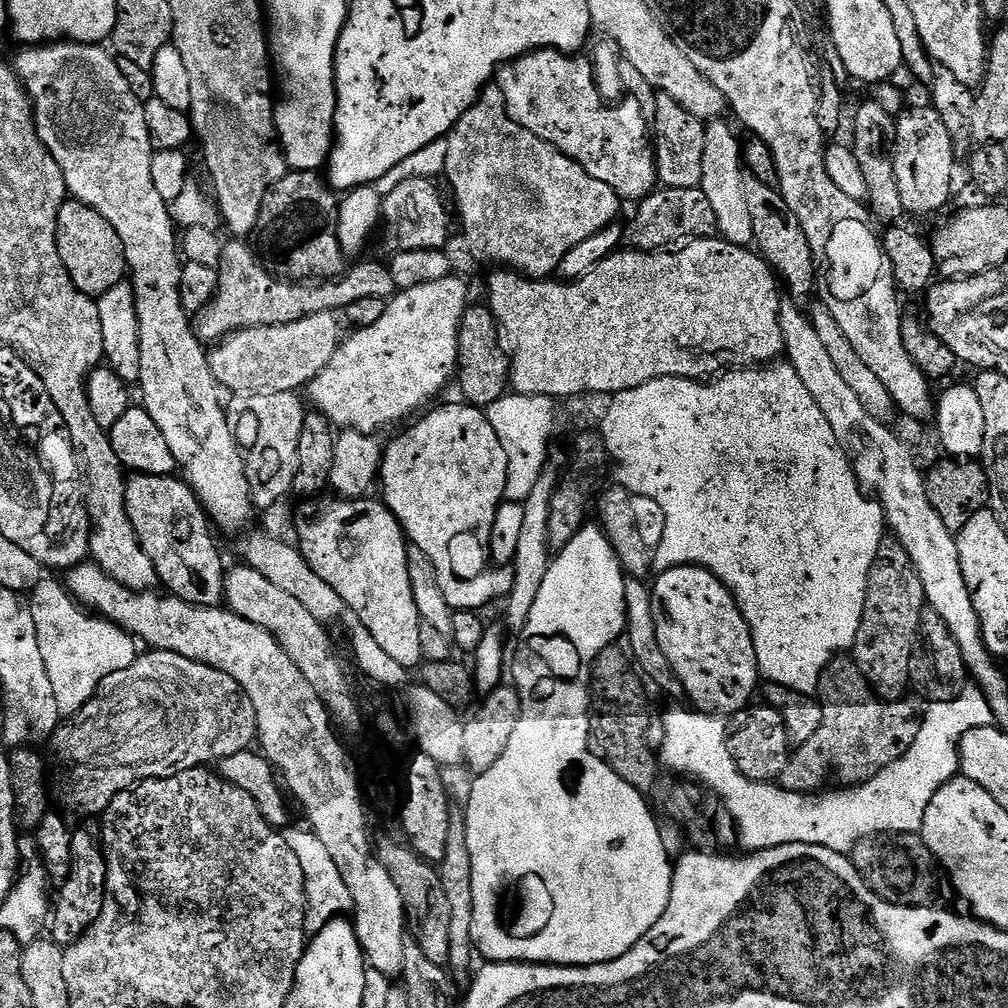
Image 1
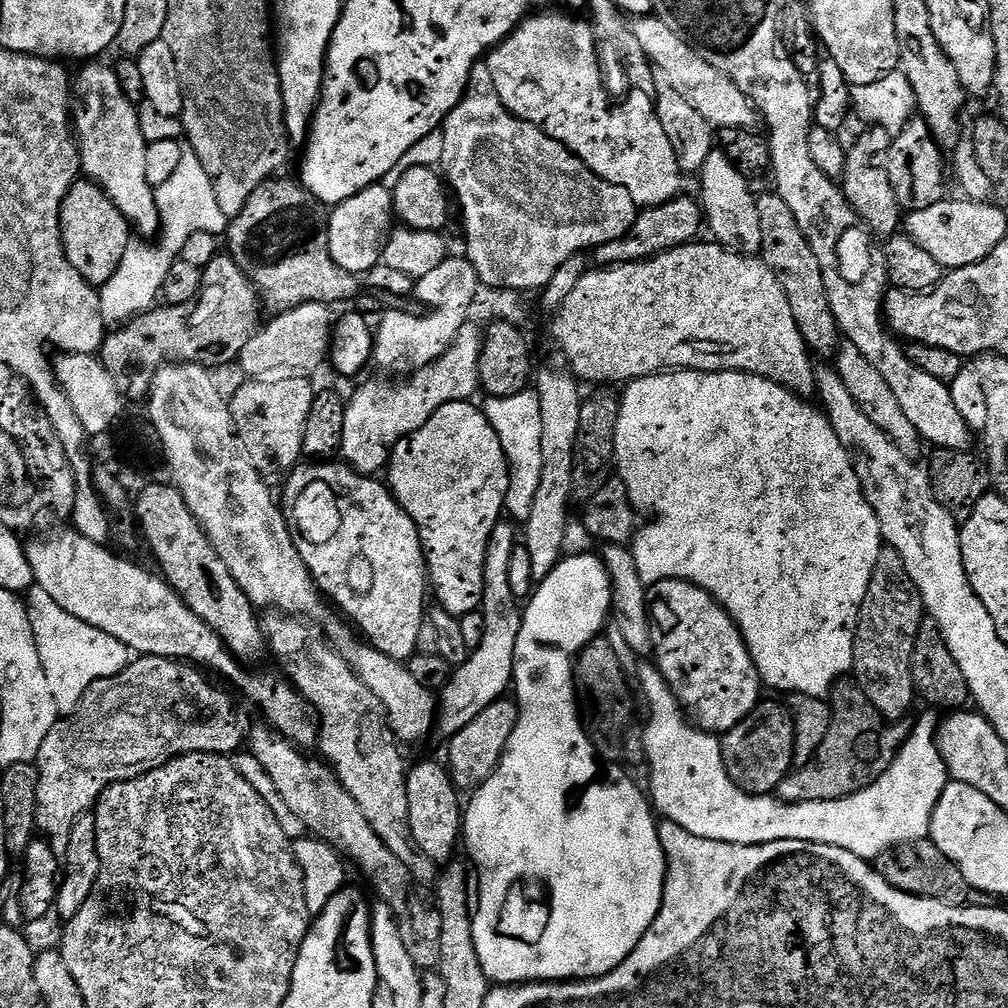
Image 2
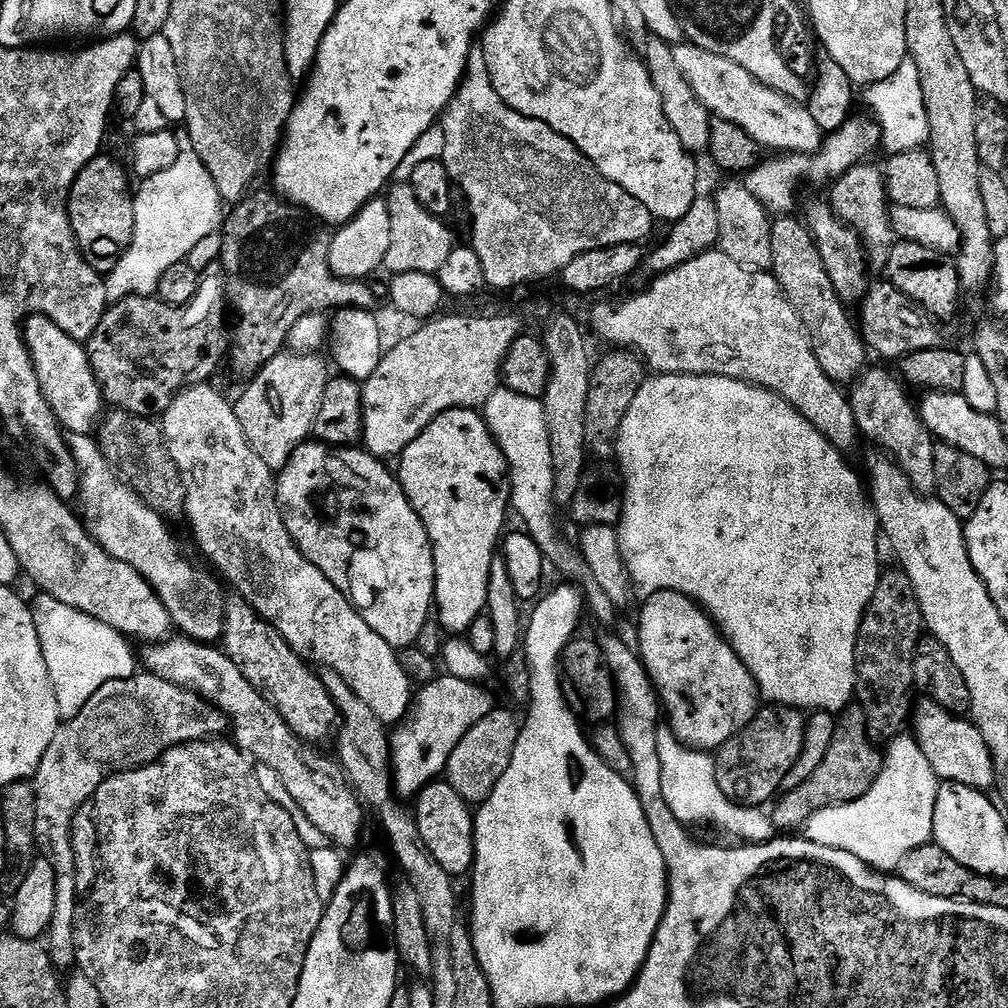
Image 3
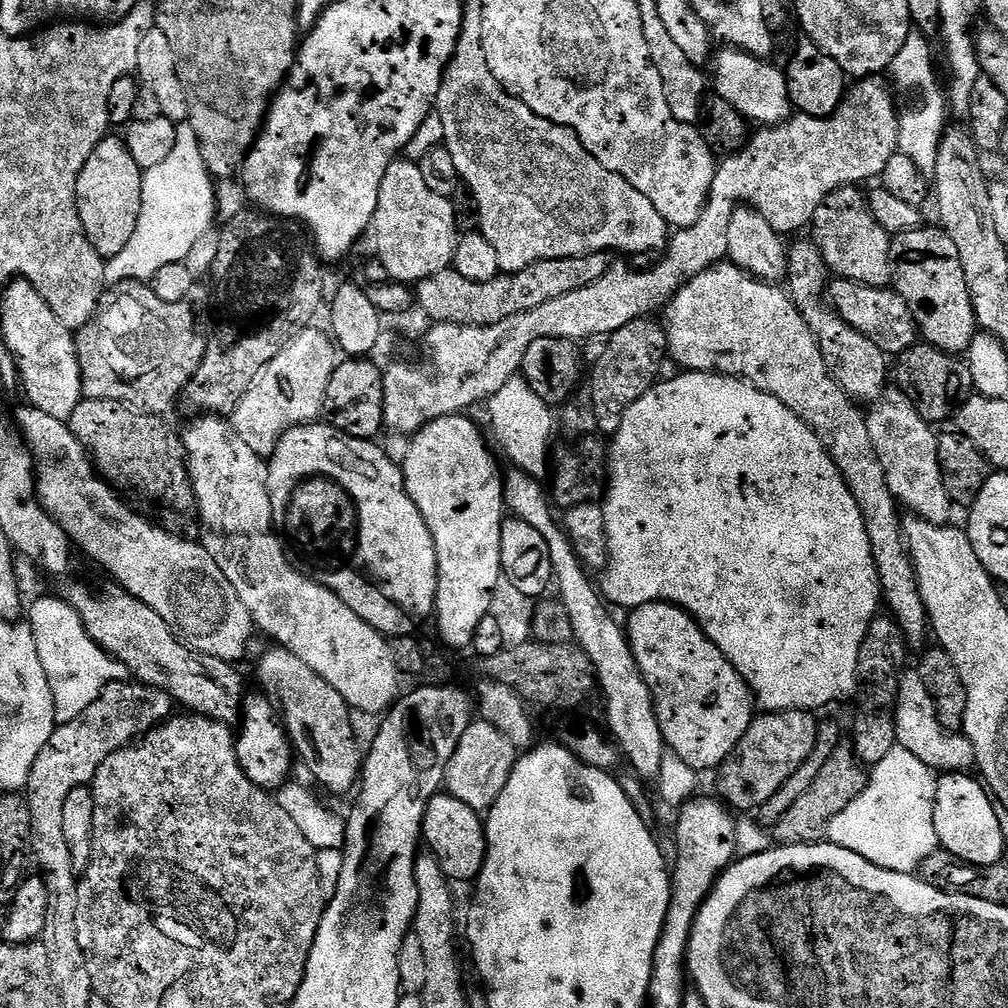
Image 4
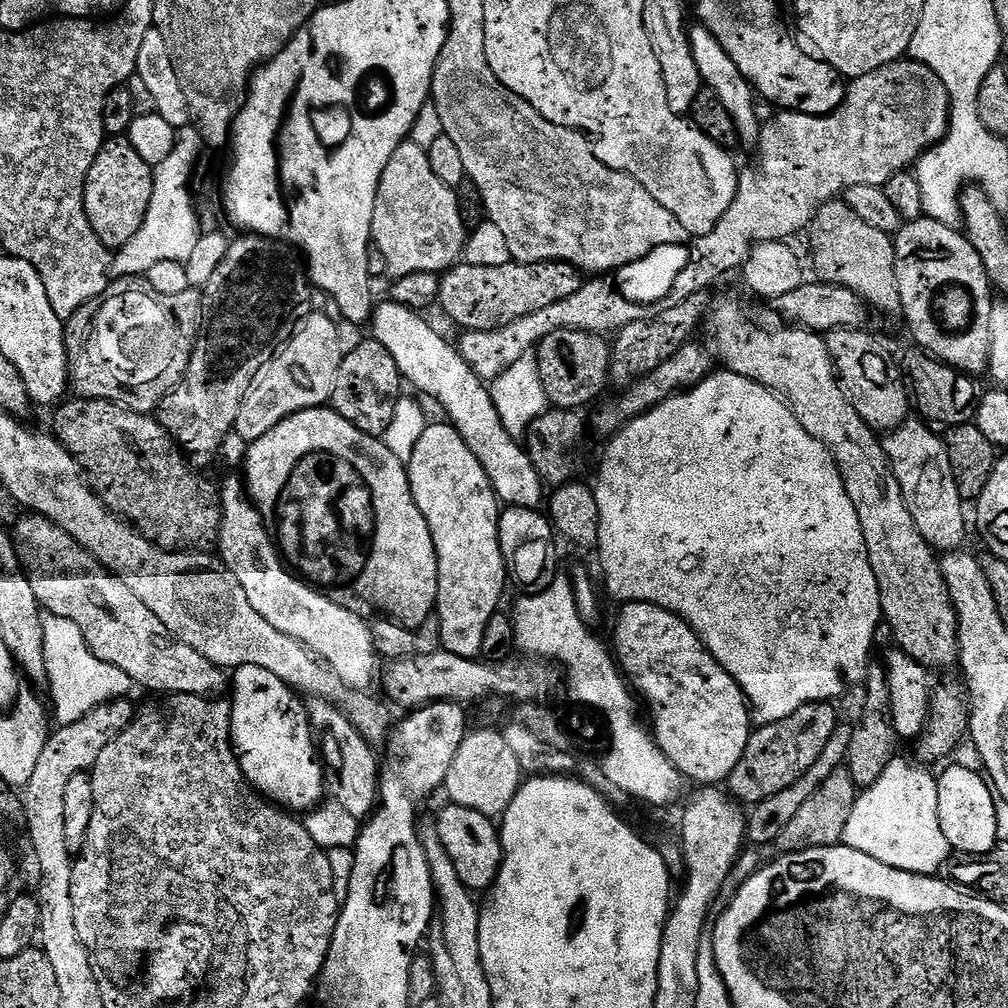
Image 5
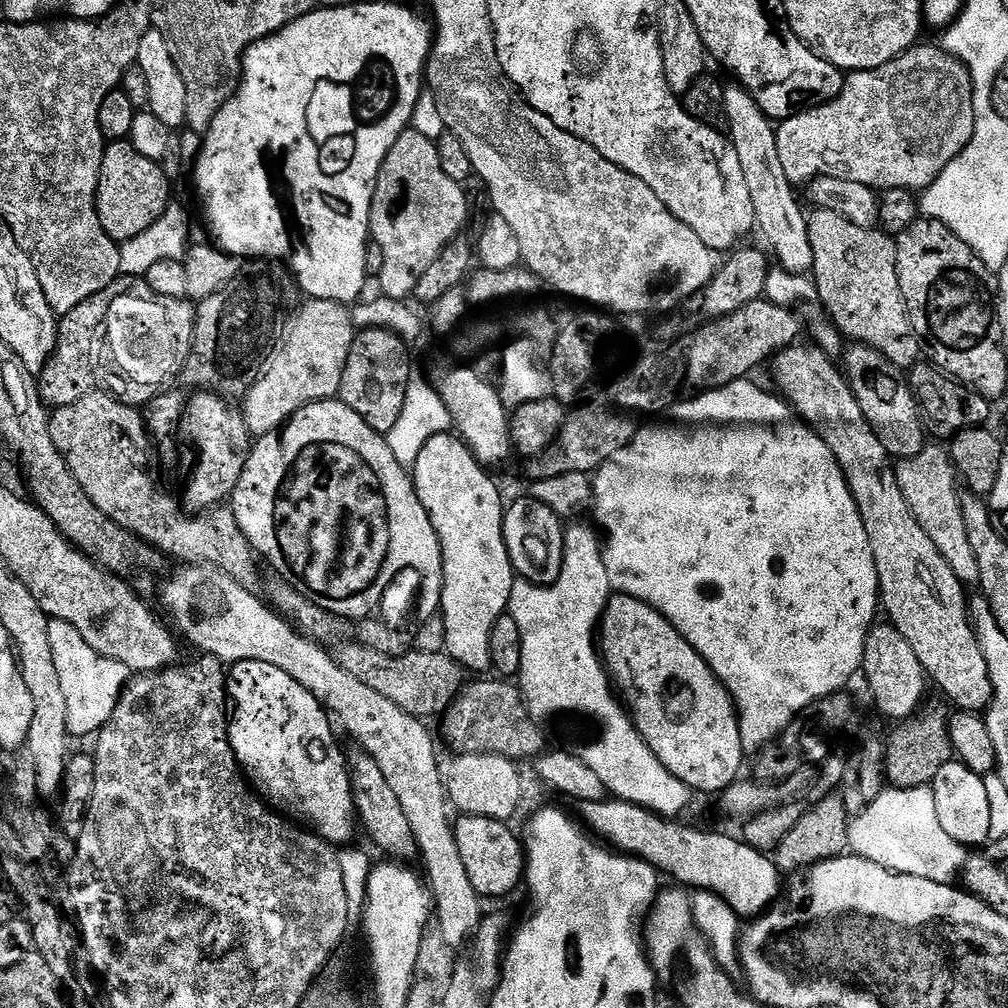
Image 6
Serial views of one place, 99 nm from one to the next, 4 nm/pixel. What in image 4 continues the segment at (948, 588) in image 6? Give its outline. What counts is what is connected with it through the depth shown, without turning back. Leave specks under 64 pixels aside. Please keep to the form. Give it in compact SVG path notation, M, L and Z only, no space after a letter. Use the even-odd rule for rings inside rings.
M721 262L698 274L682 290L678 290L676 297L663 309L662 323L664 333L668 335L667 355L674 363L681 364L681 369L690 372L718 372L747 380L749 384L778 398L782 406L798 414L798 418L802 418L802 422L806 422L813 434L821 440L848 484L850 494L854 494L858 510L862 510L862 522L866 522L870 550L874 554L876 572L880 576L883 603L886 608L888 604L887 611L897 626L904 631L909 645L913 649L923 649L924 639L930 636L928 611L920 597L916 568L912 564L904 539L902 512L896 496L886 482L886 474L882 470L880 456L874 450L874 442L870 442L870 430L865 413L840 389L836 379L828 372L826 362L822 358L820 343L787 291L775 283L757 280L731 262Z

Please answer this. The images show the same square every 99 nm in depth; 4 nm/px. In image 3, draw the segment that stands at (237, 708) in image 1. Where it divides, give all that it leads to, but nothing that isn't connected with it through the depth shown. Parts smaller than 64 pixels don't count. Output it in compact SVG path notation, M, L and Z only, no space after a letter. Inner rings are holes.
M147 670L137 671L135 676L130 678L122 678L114 682L106 682L106 686L102 686L102 690L98 690L98 694L94 694L94 698L90 698L90 702L86 702L86 706L82 706L82 710L78 710L78 714L72 720L63 721L58 730L58 734L54 734L54 742L50 742L46 754L42 754L42 762L38 766L34 777L36 785L36 805L38 806L38 818L34 818L34 834L36 835L36 847L39 855L50 862L50 866L54 866L54 874L58 878L58 899L54 902L54 918L48 927L48 935L46 937L46 947L48 955L52 958L52 963L57 969L71 969L76 964L76 943L74 942L74 930L76 929L76 913L78 911L78 893L76 891L76 867L74 866L74 846L70 842L70 826L74 814L78 814L78 810L84 804L89 803L95 797L98 786L102 786L102 782L107 776L111 776L114 772L129 772L135 768L141 768L142 765L157 760L163 752L169 752L171 748L177 748L179 744L189 744L195 740L210 740L220 738L229 731L230 725L228 717L223 716L213 704L207 704L206 701L198 695L197 692L186 690L182 686L174 686L174 682L166 682L166 678L158 678L153 672Z

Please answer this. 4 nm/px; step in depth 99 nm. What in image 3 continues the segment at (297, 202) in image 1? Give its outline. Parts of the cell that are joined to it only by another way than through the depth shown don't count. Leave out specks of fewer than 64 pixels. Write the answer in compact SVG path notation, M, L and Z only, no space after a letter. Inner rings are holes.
M275 191L256 192L244 197L227 213L220 237L222 250L218 261L226 281L226 300L236 311L236 329L230 332L230 364L238 375L251 378L268 365L285 349L294 324L312 312L331 313L342 308L376 310L382 300L374 296L371 283L359 280L344 280L331 272L330 248L333 233L321 226L312 213L291 204ZM296 228L308 228L296 240Z

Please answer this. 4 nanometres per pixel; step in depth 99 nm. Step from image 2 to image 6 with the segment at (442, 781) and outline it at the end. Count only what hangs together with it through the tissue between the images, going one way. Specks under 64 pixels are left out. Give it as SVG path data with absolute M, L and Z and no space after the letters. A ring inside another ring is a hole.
M461 815L459 819L454 824L458 850L462 856L462 866L466 866L466 874L476 893L482 898L504 896L519 884L521 887L526 876L526 857L521 837L517 833L516 837L503 820L466 815Z

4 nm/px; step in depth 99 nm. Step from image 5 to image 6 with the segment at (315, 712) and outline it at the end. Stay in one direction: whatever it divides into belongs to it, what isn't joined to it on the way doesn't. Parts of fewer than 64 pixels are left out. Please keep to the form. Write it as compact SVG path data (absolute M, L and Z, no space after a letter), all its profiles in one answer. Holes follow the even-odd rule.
M356 750L356 753L350 756L350 768L352 771L352 801L356 807L358 824L362 832L365 832L382 851L389 852L392 855L389 857L399 858L404 862L412 862L412 859L415 861L419 857L420 851L418 850L418 842L414 842L414 830L410 830L410 821L402 810L402 802L398 802L394 790L383 776L382 770L378 770L378 762L374 762L374 758L370 758L370 754L366 754L363 750Z

